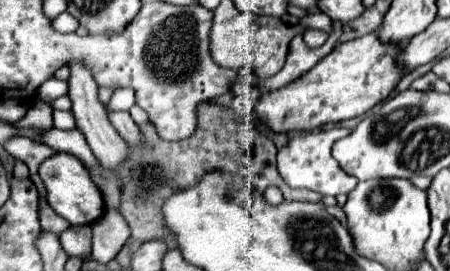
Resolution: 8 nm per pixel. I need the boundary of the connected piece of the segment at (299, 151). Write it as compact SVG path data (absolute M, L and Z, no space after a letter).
M332 128L332 130L318 130L318 132L302 132L292 138L280 152L278 152L278 172L284 182L292 188L308 188L320 194L348 194L358 184L358 178L348 176L332 156L332 144L340 138L350 134L348 128Z

